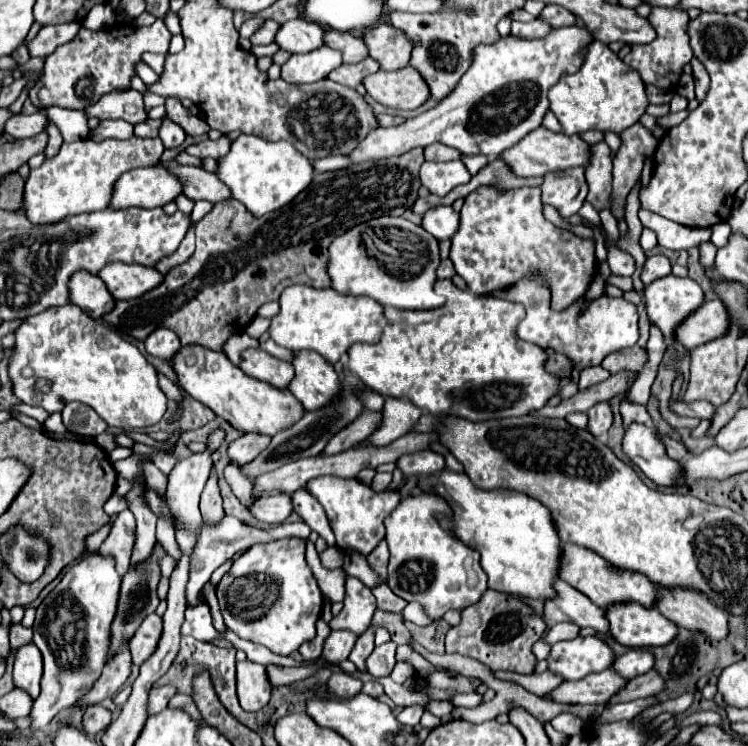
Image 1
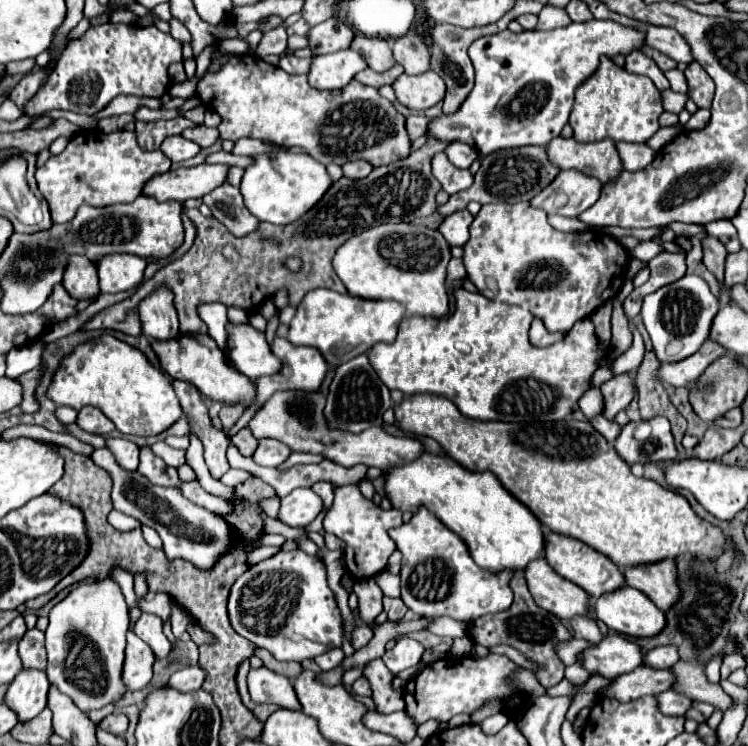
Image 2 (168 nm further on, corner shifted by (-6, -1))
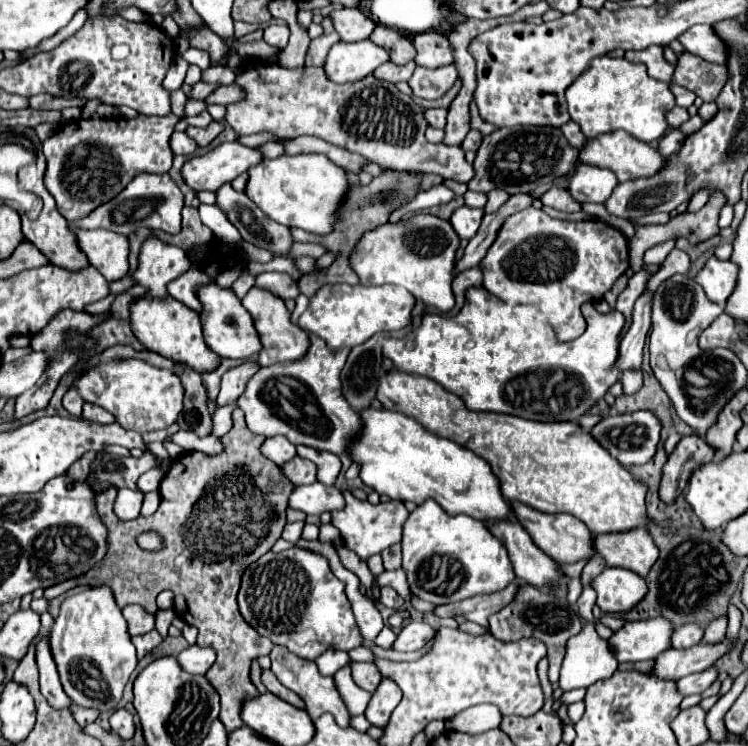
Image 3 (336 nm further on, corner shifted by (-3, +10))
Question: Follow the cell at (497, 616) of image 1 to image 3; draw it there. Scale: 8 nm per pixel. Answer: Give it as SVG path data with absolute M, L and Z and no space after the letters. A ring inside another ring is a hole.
M523 585L523 589L519 589L519 595L515 597L511 605L507 605L505 609L489 617L489 631L499 641L507 643L515 639L535 637L547 645L547 659L551 661L551 669L549 669L551 683L559 681L559 669L561 669L561 661L565 655L565 643L581 629L583 629L583 621L579 615L575 617L575 611L569 607L565 597L559 599L551 593L543 593L535 589L533 585Z

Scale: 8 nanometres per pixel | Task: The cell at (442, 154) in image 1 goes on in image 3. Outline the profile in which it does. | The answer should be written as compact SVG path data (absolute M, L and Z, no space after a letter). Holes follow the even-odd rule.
M471 129L471 131L467 133L461 149L463 149L463 151L477 151L479 145L481 145L481 141L483 141L483 135L481 135L477 129Z

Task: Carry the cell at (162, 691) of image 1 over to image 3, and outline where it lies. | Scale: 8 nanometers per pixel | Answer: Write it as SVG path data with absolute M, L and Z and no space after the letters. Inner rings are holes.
M193 645L193 647L187 647L185 651L181 651L177 655L181 667L187 671L187 673L199 673L199 675L205 675L207 669L215 663L217 655L213 649L209 647L199 647L199 645Z

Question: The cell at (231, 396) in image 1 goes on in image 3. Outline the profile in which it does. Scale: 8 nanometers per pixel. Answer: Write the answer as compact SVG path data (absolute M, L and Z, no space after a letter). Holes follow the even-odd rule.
M139 297L131 303L131 331L141 341L141 345L149 351L155 351L171 361L187 363L191 369L199 373L207 373L217 369L219 357L205 345L201 333L199 313L185 307L173 297Z

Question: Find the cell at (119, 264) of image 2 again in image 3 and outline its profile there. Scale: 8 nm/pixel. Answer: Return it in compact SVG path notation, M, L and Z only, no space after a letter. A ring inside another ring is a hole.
M73 229L79 249L109 283L129 273L129 241L121 233L103 229Z

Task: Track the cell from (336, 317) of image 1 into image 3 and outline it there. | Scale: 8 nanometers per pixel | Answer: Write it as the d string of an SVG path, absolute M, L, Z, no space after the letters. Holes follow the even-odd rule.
M323 285L315 297L311 297L309 309L299 317L299 327L307 333L313 333L321 337L329 349L345 349L345 347L355 347L367 341L369 337L377 333L393 333L399 329L405 329L411 325L411 313L413 307L417 305L417 299L407 293L407 289L397 287L397 285L383 285L383 287L365 287L365 285Z

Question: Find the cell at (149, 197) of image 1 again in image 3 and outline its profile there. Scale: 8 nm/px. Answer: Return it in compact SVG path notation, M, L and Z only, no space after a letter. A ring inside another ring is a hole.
M239 141L223 143L209 151L207 155L189 159L181 175L189 187L195 191L213 191L219 185L231 183L241 173L247 173L253 165L263 161L263 153L253 147L245 147Z

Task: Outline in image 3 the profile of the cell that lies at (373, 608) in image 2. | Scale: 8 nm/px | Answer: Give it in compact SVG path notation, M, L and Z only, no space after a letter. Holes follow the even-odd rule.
M405 569L383 571L383 573L379 575L377 583L379 583L379 587L391 585L405 601L411 601L411 597L413 597L413 593L411 593L411 589L409 589L409 585L407 585L407 573L405 573Z

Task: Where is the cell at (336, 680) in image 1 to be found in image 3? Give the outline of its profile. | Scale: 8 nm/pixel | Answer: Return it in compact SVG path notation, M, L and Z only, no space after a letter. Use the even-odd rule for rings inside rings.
M351 663L351 677L361 689L375 693L379 679L381 679L381 673L375 667L375 663Z

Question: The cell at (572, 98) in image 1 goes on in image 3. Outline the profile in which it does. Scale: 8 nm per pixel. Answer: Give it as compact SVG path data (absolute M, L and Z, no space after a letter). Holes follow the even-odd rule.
M597 57L591 61L587 71L583 71L567 89L567 103L571 119L581 127L587 139L597 135L623 129L635 139L651 143L659 141L669 125L665 115L675 107L675 97L669 83L657 81L647 75L643 63L629 63L625 59Z

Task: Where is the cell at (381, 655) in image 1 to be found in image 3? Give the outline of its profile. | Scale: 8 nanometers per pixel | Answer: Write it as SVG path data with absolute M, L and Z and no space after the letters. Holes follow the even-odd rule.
M409 621L397 635L393 649L395 651L419 651L433 639L433 635L435 635L435 629L431 625L423 621Z

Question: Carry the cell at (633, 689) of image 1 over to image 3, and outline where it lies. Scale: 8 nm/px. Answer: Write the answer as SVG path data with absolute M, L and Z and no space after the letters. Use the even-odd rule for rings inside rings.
M727 615L717 617L715 621L711 621L711 625L707 625L707 631L705 631L703 641L717 643L717 641L721 641L725 637L725 631L727 631Z

